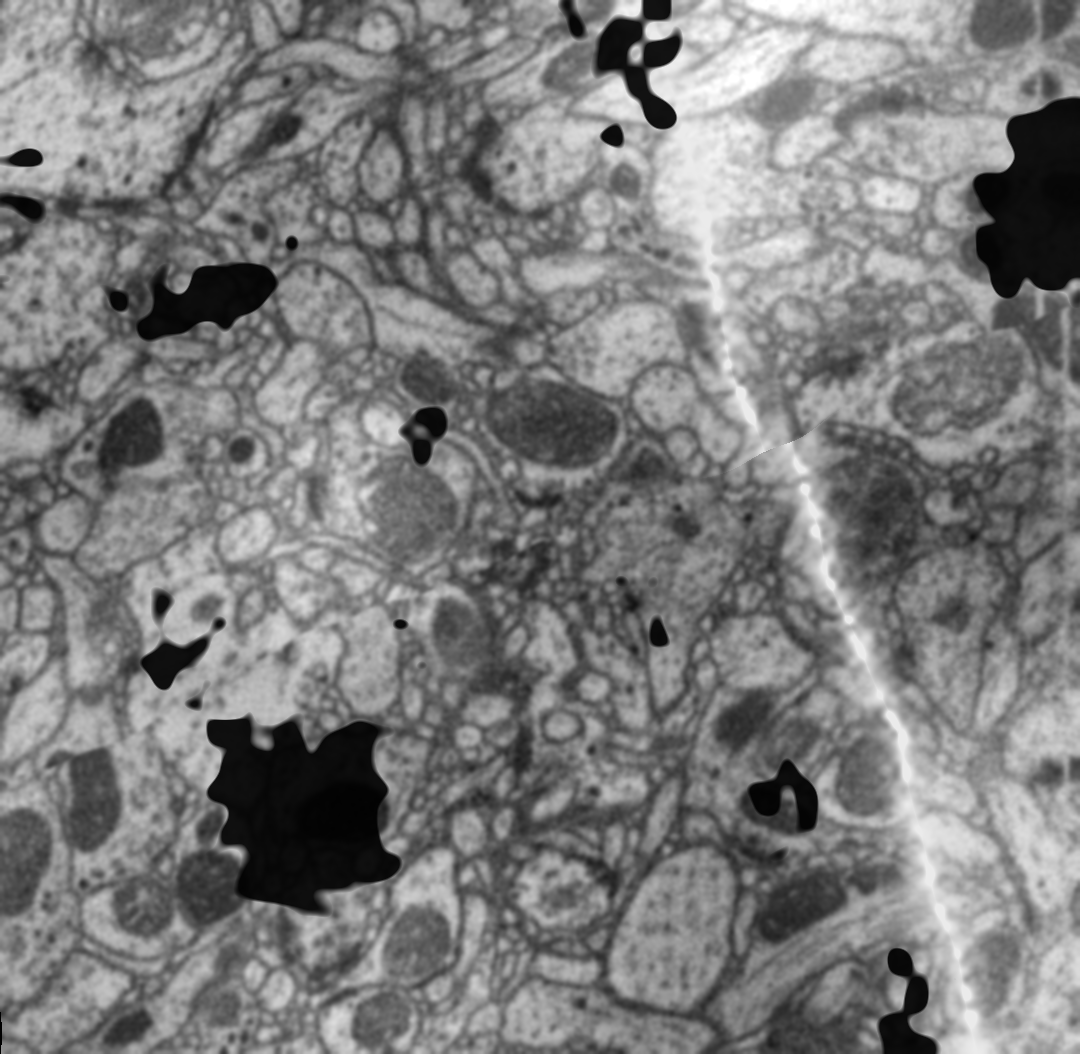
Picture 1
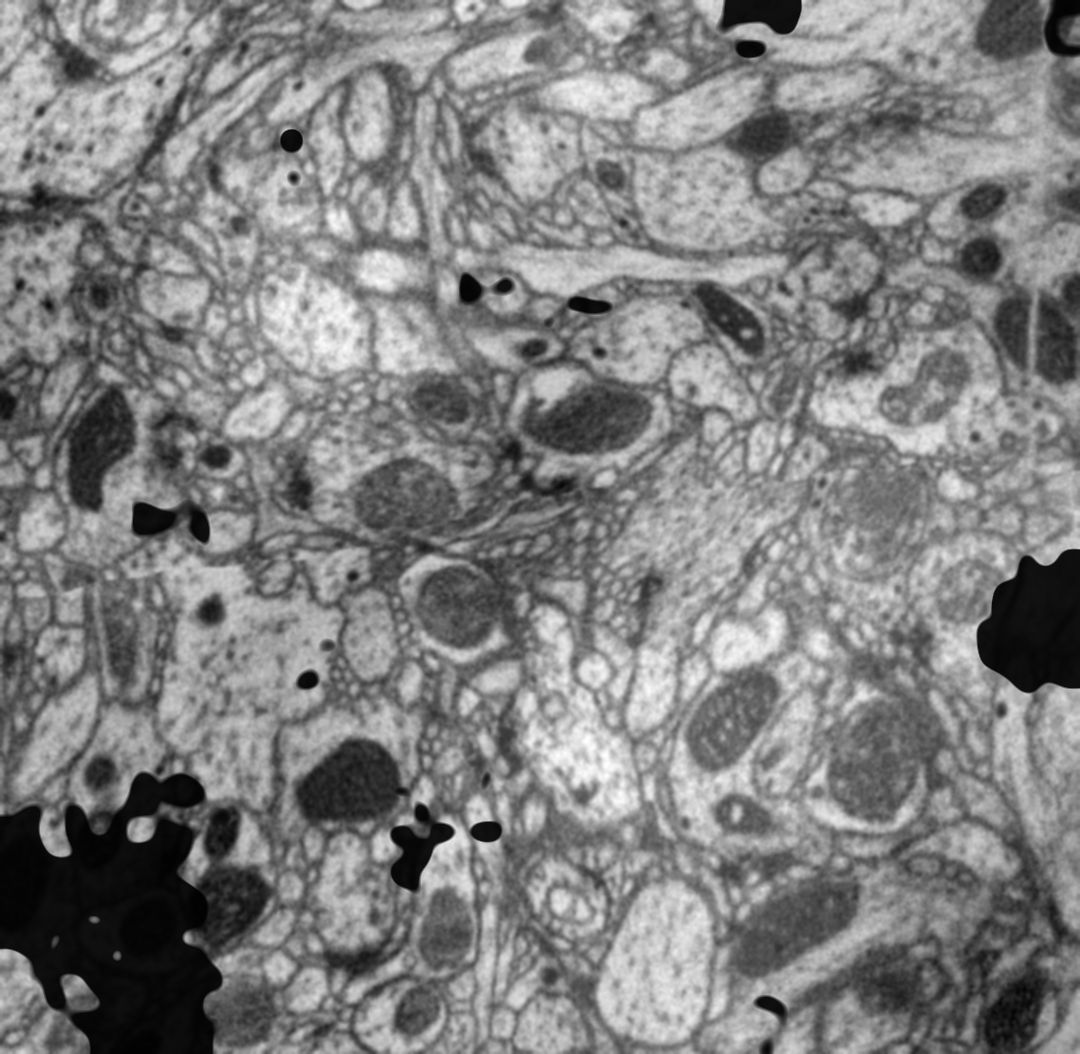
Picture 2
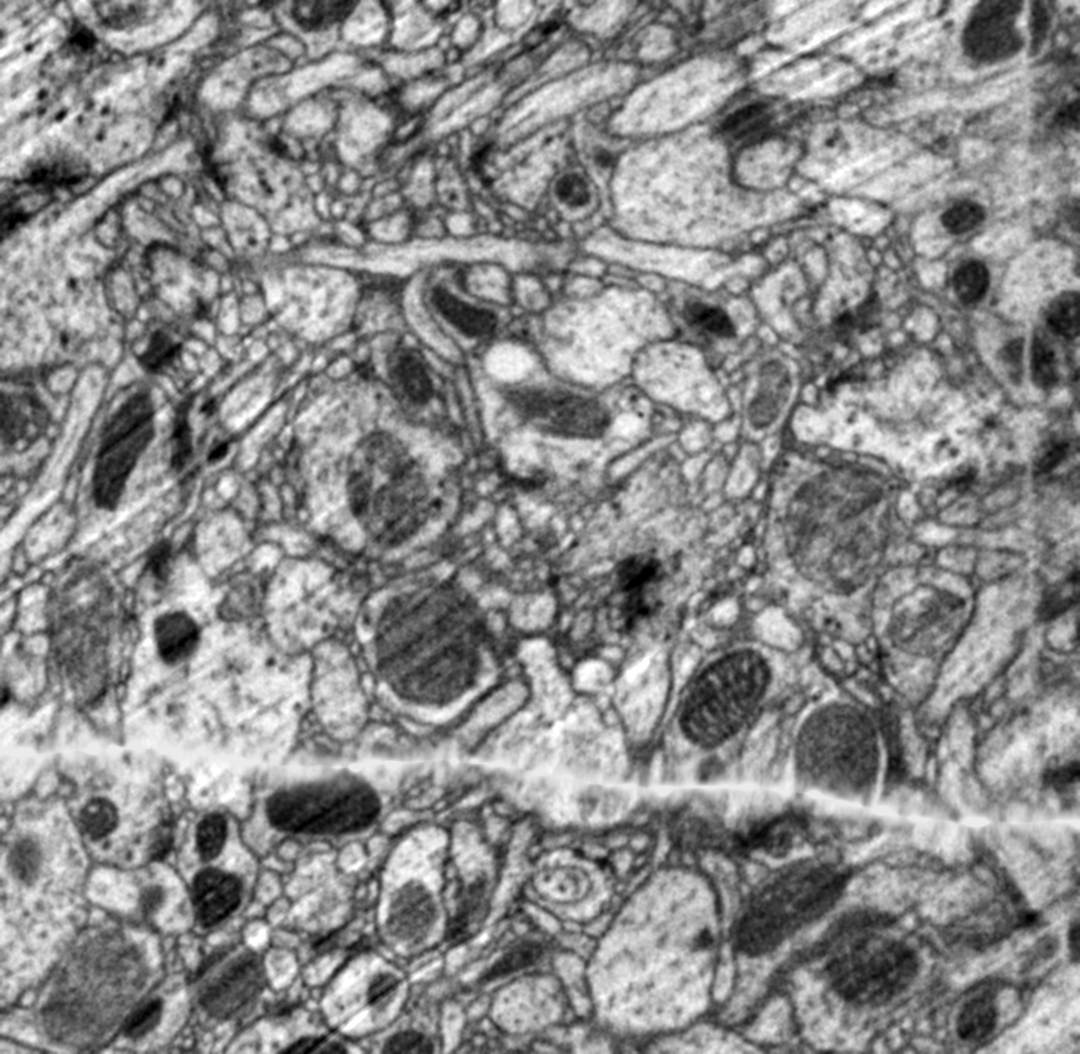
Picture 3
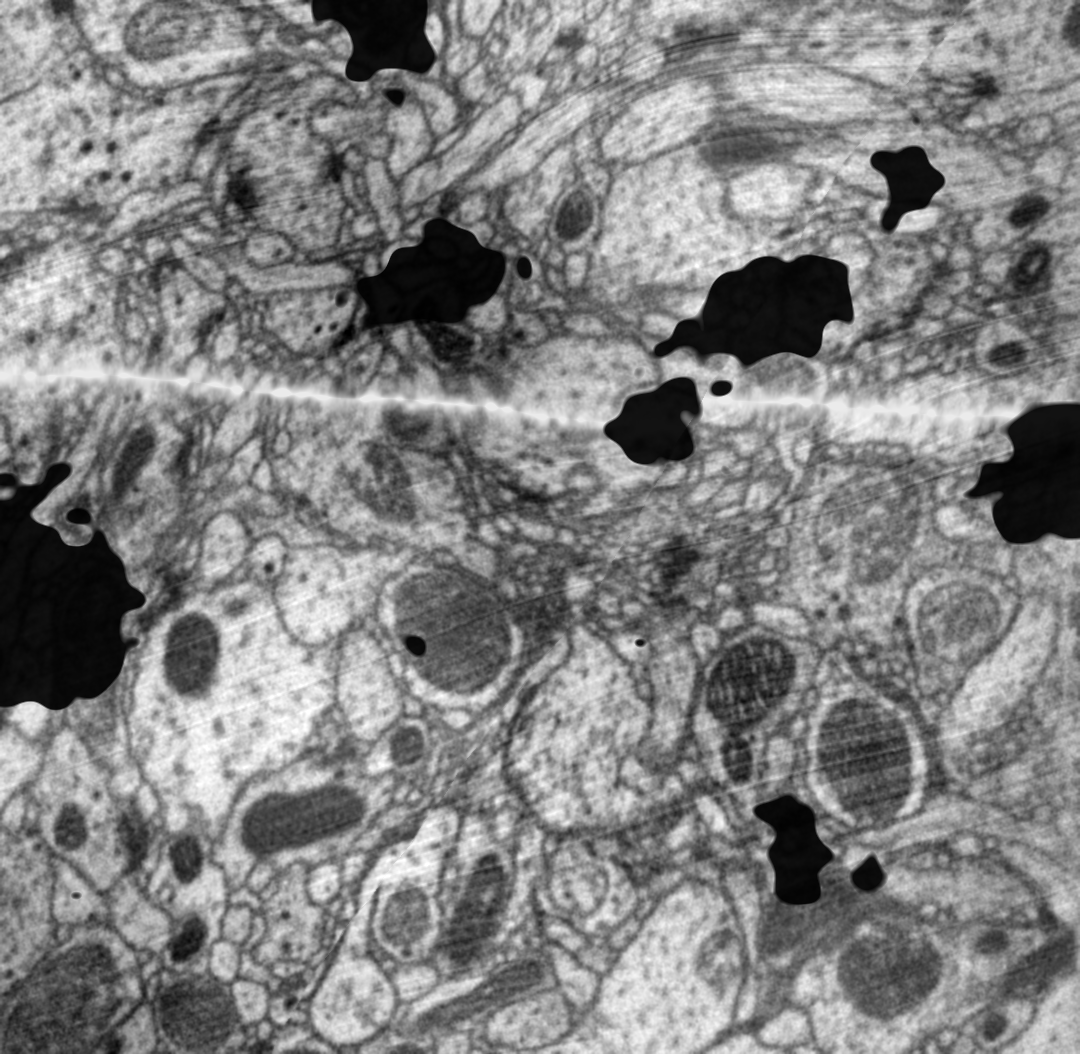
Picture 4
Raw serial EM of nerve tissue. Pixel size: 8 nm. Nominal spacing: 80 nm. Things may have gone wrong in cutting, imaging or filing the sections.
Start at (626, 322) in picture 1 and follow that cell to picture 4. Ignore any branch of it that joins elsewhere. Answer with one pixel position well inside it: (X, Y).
(558, 387)

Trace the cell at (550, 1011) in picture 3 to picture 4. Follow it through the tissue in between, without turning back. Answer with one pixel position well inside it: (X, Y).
(541, 1020)

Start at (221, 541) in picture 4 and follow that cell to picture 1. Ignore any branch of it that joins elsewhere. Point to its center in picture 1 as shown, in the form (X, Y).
(244, 540)

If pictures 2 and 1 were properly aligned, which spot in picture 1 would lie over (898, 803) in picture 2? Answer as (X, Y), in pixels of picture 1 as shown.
(891, 808)

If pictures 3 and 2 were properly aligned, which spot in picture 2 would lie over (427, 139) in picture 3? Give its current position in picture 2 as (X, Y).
(428, 105)

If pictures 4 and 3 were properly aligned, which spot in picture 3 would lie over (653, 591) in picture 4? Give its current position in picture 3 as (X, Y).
(630, 612)

